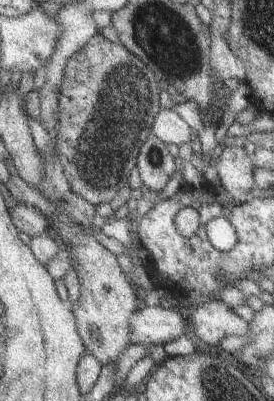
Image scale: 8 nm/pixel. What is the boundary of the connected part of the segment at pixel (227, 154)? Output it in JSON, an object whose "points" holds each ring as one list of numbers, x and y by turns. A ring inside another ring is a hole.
{"points":[[242,142,235,146,225,146,215,167,221,186,232,196,234,202,246,203,246,195,256,188,254,165,254,157,246,153]]}

